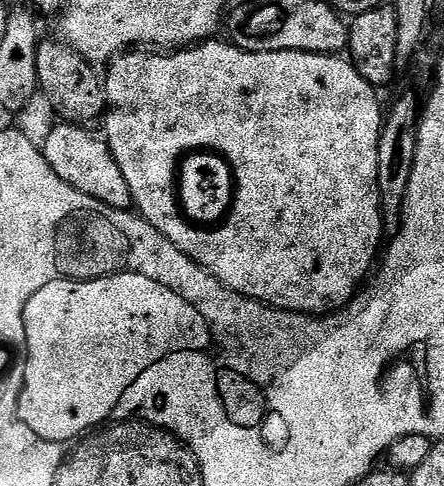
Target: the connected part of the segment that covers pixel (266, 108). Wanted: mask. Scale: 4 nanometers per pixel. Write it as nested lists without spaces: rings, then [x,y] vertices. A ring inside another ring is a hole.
[[[207,40],[173,52],[147,52],[138,48],[117,55],[109,63],[110,71],[104,74],[104,141],[116,164],[120,164],[120,172],[128,184],[137,213],[151,222],[155,231],[173,249],[187,254],[217,282],[223,282],[229,290],[243,294],[245,298],[254,298],[265,306],[297,314],[329,314],[354,297],[360,283],[371,273],[384,242],[377,168],[377,146],[384,121],[384,106],[378,103],[379,91],[371,82],[364,80],[364,76],[360,76],[353,62],[336,54],[309,54],[303,50],[252,52],[242,50],[229,40],[218,41]]]

